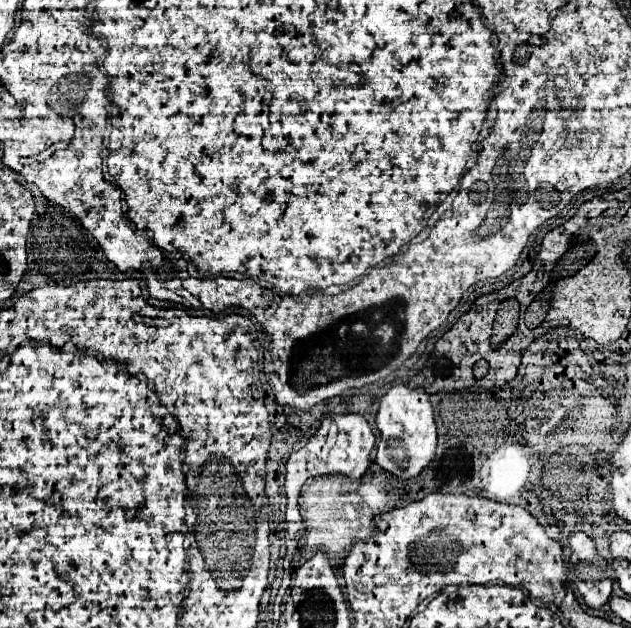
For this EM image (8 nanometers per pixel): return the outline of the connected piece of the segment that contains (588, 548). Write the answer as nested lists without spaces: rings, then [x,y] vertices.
[[[583,532],[571,534],[569,544],[571,548],[570,562],[572,564],[585,561],[602,567],[607,565],[607,561],[596,552],[594,542],[587,534],[583,534]]]

